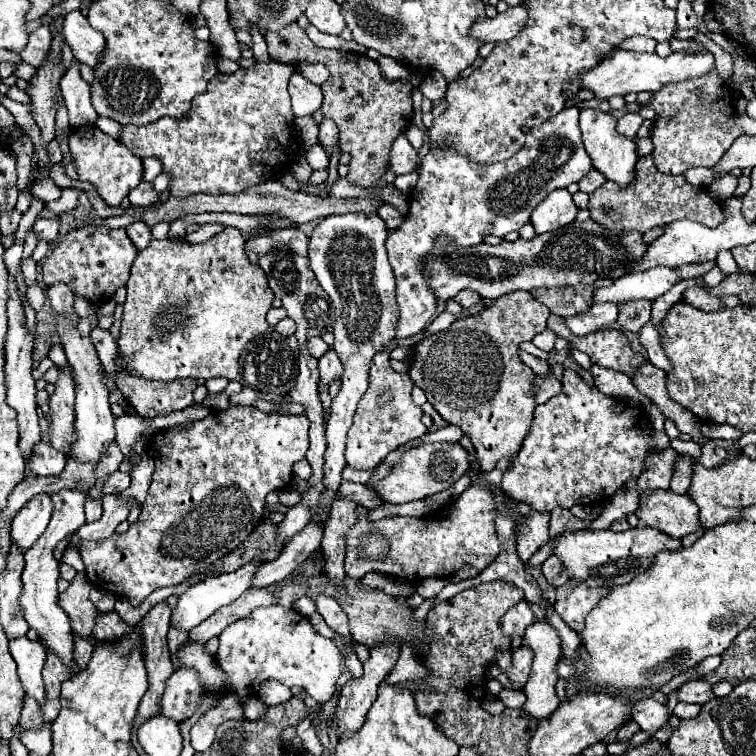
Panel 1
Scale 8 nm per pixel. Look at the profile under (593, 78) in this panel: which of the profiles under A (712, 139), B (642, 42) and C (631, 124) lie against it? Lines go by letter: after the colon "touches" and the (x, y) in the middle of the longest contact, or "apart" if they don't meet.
A: touches (684, 79)
B: touches (636, 51)
C: apart

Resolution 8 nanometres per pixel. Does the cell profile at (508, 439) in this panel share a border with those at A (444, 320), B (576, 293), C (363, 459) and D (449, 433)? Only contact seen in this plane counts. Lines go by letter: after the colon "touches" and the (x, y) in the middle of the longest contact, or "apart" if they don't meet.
A: touches (444, 329)
B: touches (540, 301)
C: touches (411, 379)
D: touches (457, 427)

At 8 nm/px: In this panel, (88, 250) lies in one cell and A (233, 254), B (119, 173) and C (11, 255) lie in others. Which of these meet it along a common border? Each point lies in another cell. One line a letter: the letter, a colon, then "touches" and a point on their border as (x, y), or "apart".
A: touches (131, 268)
B: apart
C: apart

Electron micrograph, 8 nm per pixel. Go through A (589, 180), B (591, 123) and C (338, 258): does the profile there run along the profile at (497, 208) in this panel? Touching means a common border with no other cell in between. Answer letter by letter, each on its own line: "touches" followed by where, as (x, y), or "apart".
A: touches (584, 175)
B: touches (582, 141)
C: touches (394, 283)

